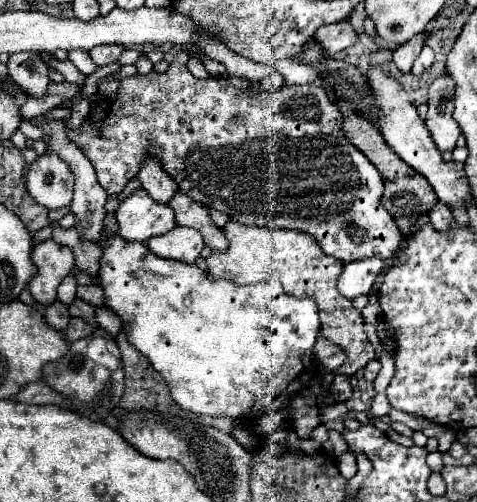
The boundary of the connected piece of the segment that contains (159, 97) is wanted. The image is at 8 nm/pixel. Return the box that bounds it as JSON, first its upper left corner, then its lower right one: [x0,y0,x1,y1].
[68,62,402,264]

